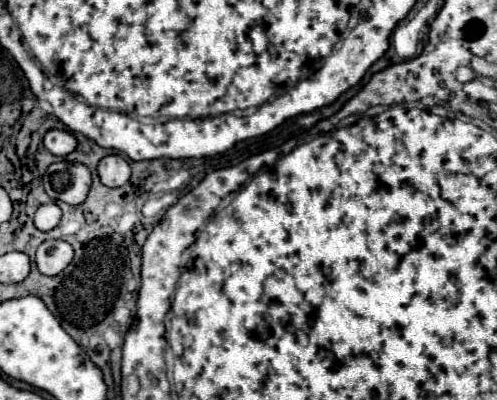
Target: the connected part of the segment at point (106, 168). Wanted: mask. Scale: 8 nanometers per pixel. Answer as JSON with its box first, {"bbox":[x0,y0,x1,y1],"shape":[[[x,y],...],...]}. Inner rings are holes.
{"bbox":[97,155,131,187],"shape":[[[107,155],[99,161],[97,165],[97,173],[103,185],[107,187],[121,187],[129,181],[131,177],[131,169],[129,163],[121,157],[121,155]]]}

